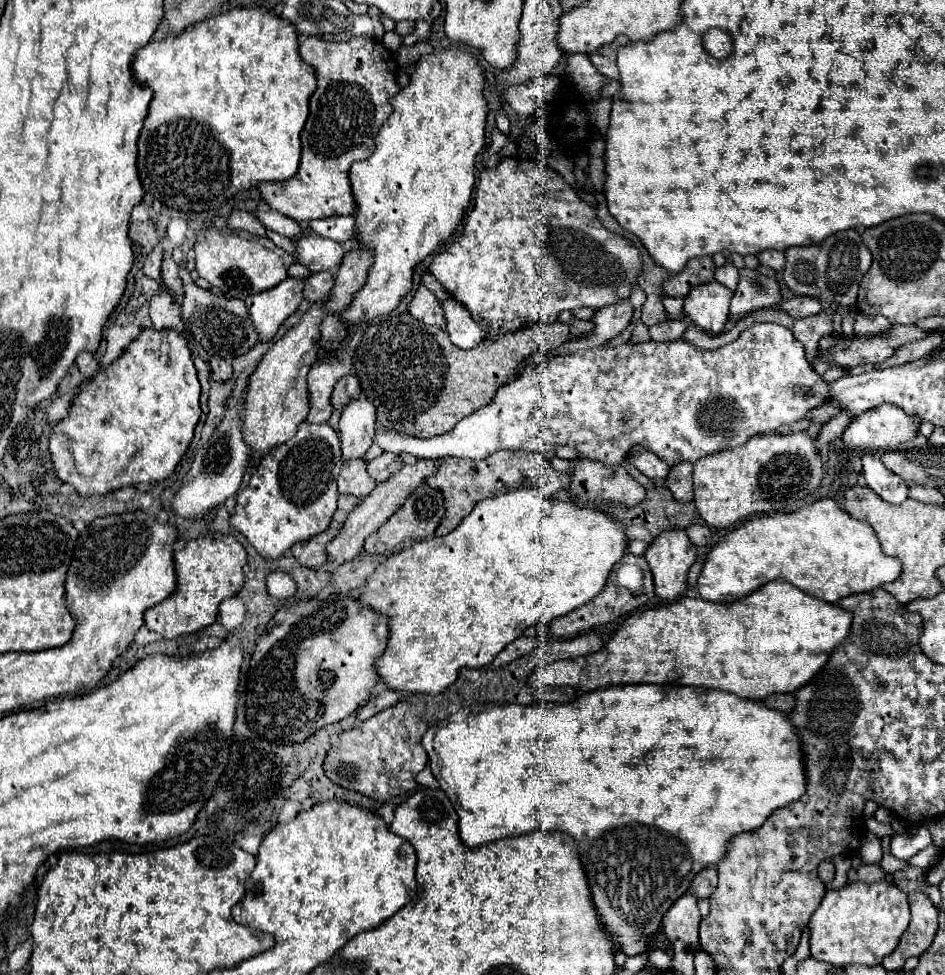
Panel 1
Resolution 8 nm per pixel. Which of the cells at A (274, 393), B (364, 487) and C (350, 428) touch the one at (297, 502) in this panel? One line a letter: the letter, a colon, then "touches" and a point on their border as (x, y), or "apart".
A: touches (282, 442)
B: touches (338, 476)
C: touches (340, 445)

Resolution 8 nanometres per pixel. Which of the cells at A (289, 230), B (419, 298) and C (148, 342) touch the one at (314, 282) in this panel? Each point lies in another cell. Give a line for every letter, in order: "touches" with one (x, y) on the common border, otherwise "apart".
A: apart
B: apart
C: apart

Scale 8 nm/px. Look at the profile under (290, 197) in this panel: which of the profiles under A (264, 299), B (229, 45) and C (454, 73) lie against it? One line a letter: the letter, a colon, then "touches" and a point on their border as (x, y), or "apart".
A: apart
B: touches (305, 121)
C: touches (371, 153)

